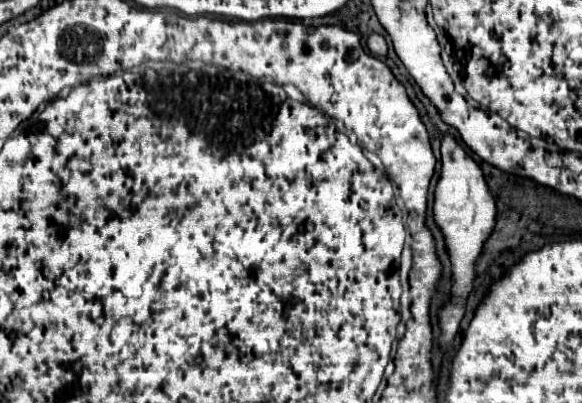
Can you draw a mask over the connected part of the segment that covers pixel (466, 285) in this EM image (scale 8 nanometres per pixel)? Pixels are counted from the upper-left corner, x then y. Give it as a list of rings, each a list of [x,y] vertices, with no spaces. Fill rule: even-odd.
[[[445,134],[441,140],[441,180],[435,188],[433,214],[437,226],[445,234],[447,250],[453,264],[453,300],[439,312],[439,322],[443,330],[443,344],[451,342],[459,330],[459,322],[465,314],[465,298],[471,292],[471,282],[475,278],[475,260],[481,254],[483,242],[489,238],[489,232],[495,226],[495,198],[491,196],[479,164],[457,144],[453,134]]]

